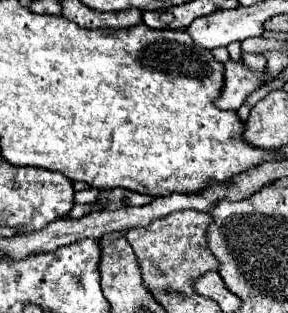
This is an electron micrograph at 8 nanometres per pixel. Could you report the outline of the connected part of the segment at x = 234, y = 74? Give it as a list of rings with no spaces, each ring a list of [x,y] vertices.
[[[227,60],[225,62],[225,86],[223,92],[219,96],[219,100],[215,100],[215,104],[221,110],[237,110],[251,92],[255,92],[257,88],[261,88],[265,82],[251,72],[241,60],[233,62]]]

